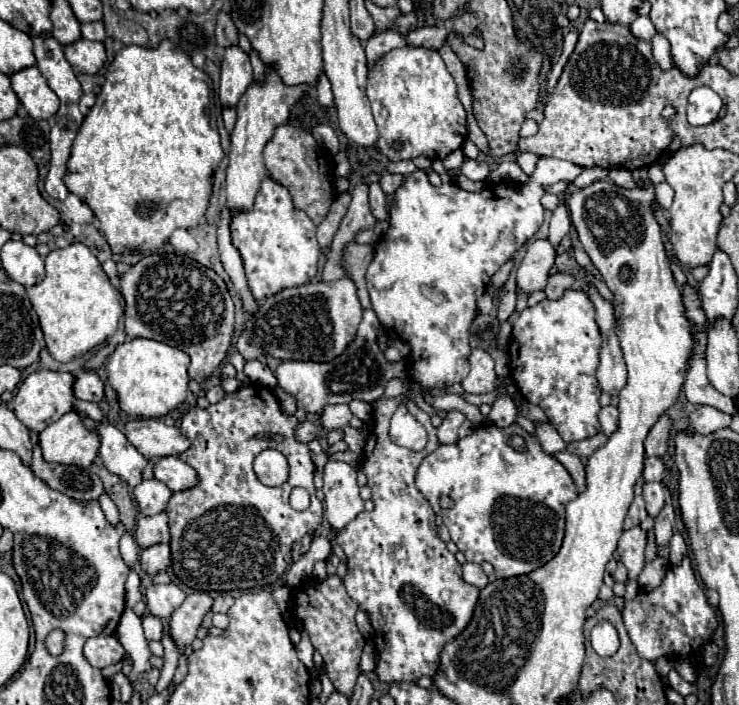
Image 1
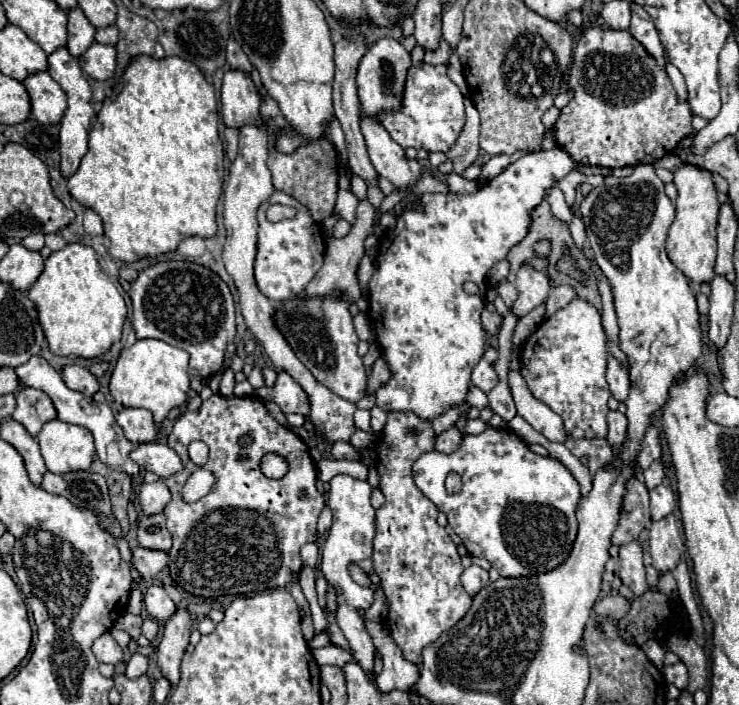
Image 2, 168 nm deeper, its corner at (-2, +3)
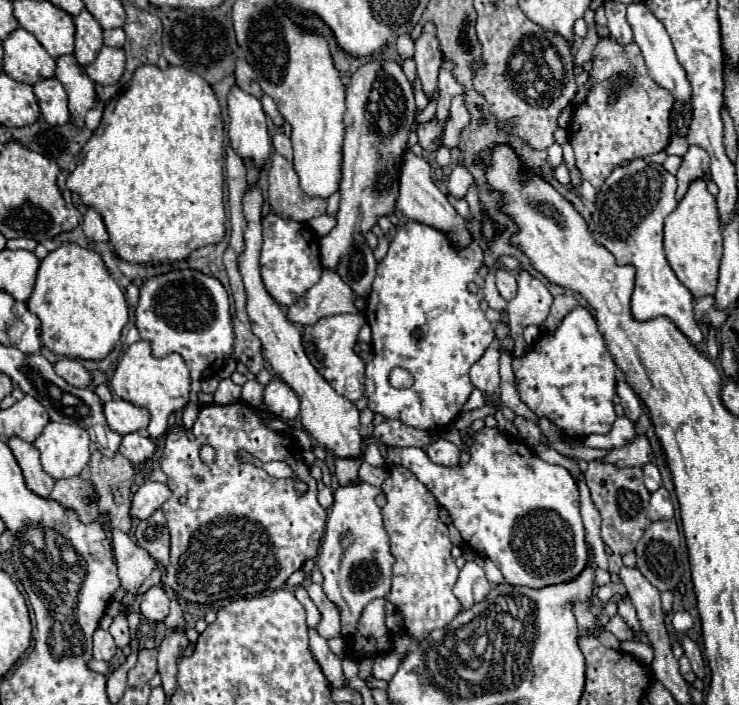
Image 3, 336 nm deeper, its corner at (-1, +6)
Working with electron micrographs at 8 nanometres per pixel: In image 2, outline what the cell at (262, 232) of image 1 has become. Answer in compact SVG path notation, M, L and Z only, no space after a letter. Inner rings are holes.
M275 191L269 201L263 203L263 207L257 213L259 219L259 249L255 257L255 279L259 291L269 297L271 301L287 301L299 293L305 291L307 283L315 277L315 273L323 265L323 253L325 253L325 237L321 227L311 219L309 211L289 195L283 195L283 191ZM269 205L289 205L297 209L297 215L293 219L285 219L279 223L271 223L265 217L265 211Z

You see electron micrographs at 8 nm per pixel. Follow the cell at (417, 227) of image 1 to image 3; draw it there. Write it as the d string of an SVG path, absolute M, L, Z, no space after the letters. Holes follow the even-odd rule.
M482 212L482 222L476 218L466 220L468 230L472 232L472 242L464 248L458 248L446 232L440 232L438 228L426 226L422 222L406 222L402 228L398 228L396 236L390 242L388 254L378 264L376 280L372 284L372 292L368 296L366 304L366 320L372 328L372 348L374 348L374 360L366 364L366 396L368 396L368 408L372 412L380 412L386 418L398 418L404 424L420 430L444 430L462 410L464 402L472 394L474 386L468 378L470 366L482 358L490 342L494 340L494 328L486 320L480 300L482 292L470 294L468 282L484 284L484 280L478 276L478 270L484 264L484 250L480 246L480 238L486 238L490 244L498 236L498 228L494 220ZM392 368L406 368L414 376L414 384L410 388L394 388L388 382L388 374Z

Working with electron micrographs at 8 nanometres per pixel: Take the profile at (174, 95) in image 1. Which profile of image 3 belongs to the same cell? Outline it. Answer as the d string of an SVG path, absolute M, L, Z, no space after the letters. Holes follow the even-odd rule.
M142 64L136 68L130 86L117 97L114 112L106 112L100 120L100 126L94 130L90 140L82 148L82 160L78 162L76 170L68 176L66 186L78 194L86 206L100 212L104 218L110 244L114 246L114 252L120 260L126 260L130 264L148 264L148 262L160 262L160 260L184 260L192 250L208 244L218 244L224 238L226 232L226 214L224 214L224 202L222 202L222 188L224 188L224 132L222 132L222 112L216 94L212 92L210 84L202 80L196 72L190 72L182 66L168 66L166 70L160 70L154 64Z

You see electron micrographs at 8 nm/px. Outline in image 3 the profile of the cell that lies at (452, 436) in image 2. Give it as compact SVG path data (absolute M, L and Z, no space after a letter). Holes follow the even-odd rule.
M438 438L436 442L432 442L426 448L426 454L432 462L436 464L444 464L444 466L456 466L458 464L458 456L460 456L460 448L448 440Z

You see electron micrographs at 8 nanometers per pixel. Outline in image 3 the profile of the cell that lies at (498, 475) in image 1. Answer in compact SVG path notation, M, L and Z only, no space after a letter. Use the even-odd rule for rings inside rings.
M482 428L480 432L474 434L472 438L472 444L470 444L470 460L464 464L464 466L442 466L442 464L434 464L426 452L422 448L388 448L388 462L392 464L400 464L400 466L406 466L408 470L412 470L416 474L416 478L434 494L434 498L438 500L438 504L442 504L450 518L452 518L452 524L458 528L458 532L462 534L464 542L482 558L490 558L502 572L504 580L508 584L516 584L516 586L528 586L528 588L542 588L542 586L550 586L550 584L560 584L560 582L566 582L566 580L572 580L574 576L578 576L586 562L588 562L588 546L586 546L586 538L584 538L584 526L582 526L582 518L580 518L580 508L578 508L578 486L572 478L572 474L564 468L564 466L556 466L556 464L548 464L544 460L540 460L524 442L520 440L510 440L508 436L504 436L498 428Z

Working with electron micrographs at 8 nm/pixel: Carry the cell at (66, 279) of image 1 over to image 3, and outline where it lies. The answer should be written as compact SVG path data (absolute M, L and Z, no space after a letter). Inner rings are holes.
M62 244L54 252L50 252L42 262L36 276L36 286L32 296L28 298L28 310L36 314L42 322L40 338L42 344L58 356L82 358L82 360L102 360L106 358L116 342L120 340L122 328L128 322L128 304L124 300L124 292L118 282L106 270L98 252L90 248L82 248L78 244Z

